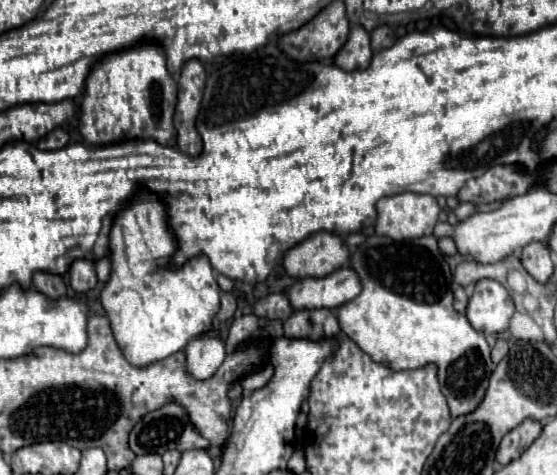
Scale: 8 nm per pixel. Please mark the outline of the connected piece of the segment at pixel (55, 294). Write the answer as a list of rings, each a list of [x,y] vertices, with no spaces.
[[[34,273],[32,285],[36,291],[44,291],[48,299],[60,299],[60,295],[66,295],[68,291],[64,279],[58,275],[50,275],[50,273]]]

